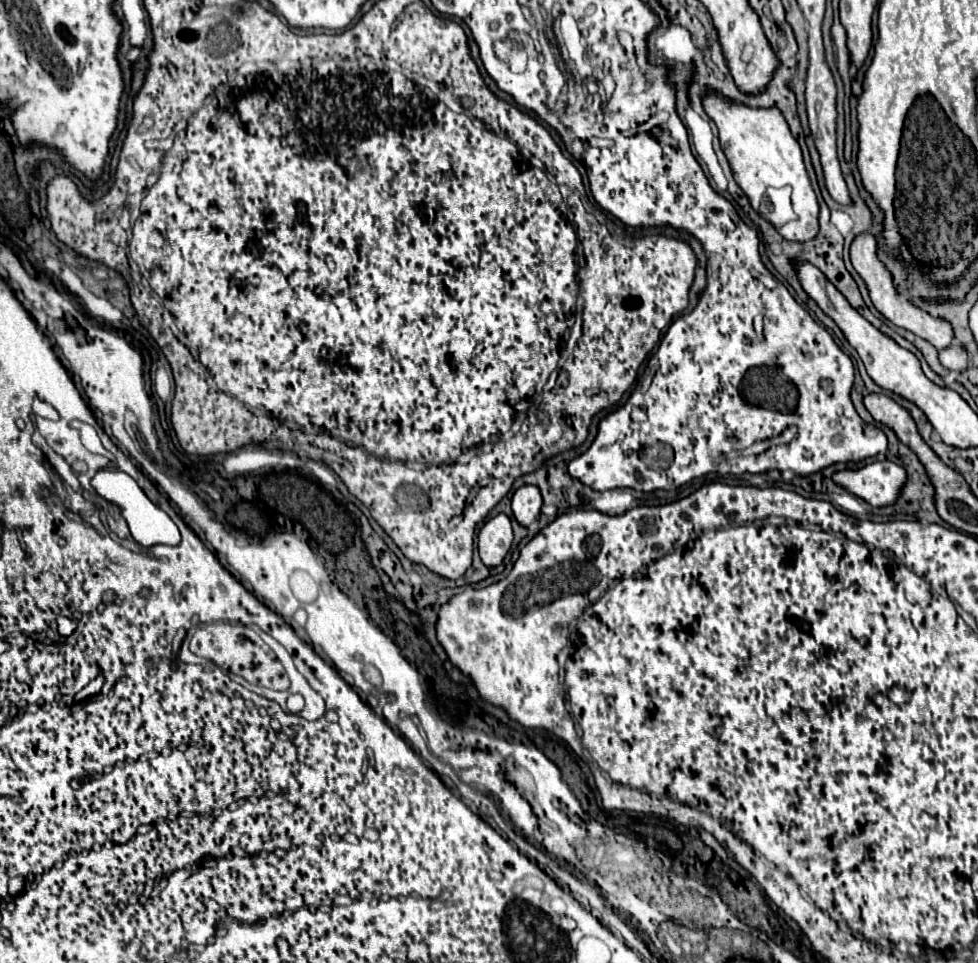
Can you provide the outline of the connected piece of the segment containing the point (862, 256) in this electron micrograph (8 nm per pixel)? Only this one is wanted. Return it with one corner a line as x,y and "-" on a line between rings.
863,232
859,234
853,244
851,244
851,262
855,266
855,270
865,278
867,282
867,288
869,288
869,294
871,294
871,300
875,304
875,308
887,316
893,324
901,326
901,328
907,328
911,330
913,334
917,334
919,338
931,342
937,350
943,350
947,346
953,344
955,336
953,336
953,326
945,320
945,318
935,318
931,316
929,312
917,308
911,300
905,300
897,294
897,288
893,284
893,276
891,272
887,270
887,264
883,260
879,260
879,246
877,246
877,236
875,234
869,234
869,232

